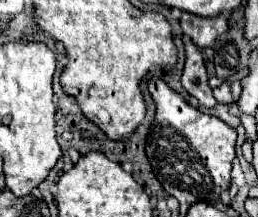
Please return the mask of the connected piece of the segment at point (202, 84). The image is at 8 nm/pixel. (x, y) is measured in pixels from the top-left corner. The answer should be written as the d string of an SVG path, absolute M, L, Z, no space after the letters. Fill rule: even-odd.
M185 39L185 71L183 71L183 77L181 77L181 83L185 87L185 91L193 97L197 97L197 101L203 105L203 107L217 107L217 99L213 97L213 89L209 87L209 77L207 77L207 71L205 71L205 63L203 63L203 57L201 57L201 51L197 49L197 45L191 41L191 39Z

